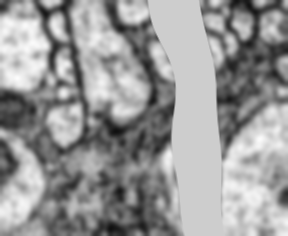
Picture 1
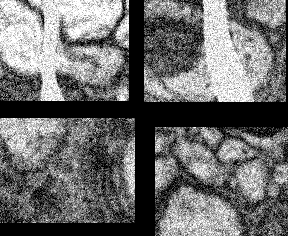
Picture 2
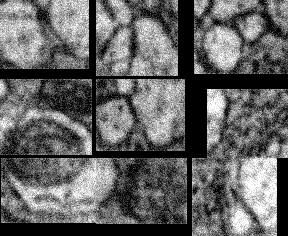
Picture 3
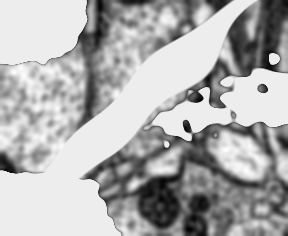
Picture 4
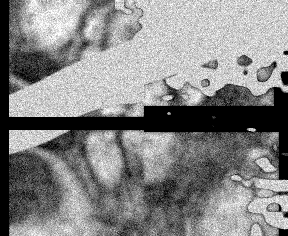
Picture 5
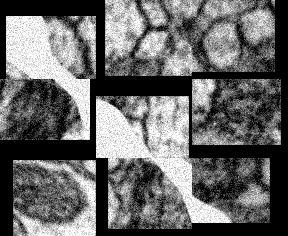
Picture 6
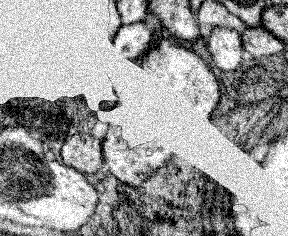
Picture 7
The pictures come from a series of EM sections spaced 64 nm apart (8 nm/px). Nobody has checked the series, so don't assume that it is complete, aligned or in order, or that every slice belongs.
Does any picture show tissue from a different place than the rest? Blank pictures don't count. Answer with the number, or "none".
4

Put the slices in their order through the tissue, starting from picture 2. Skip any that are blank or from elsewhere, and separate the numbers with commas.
2, 7, 6, 3, 5, 1

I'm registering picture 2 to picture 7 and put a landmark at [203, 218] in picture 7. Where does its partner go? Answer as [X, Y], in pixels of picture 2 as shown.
[87, 195]

